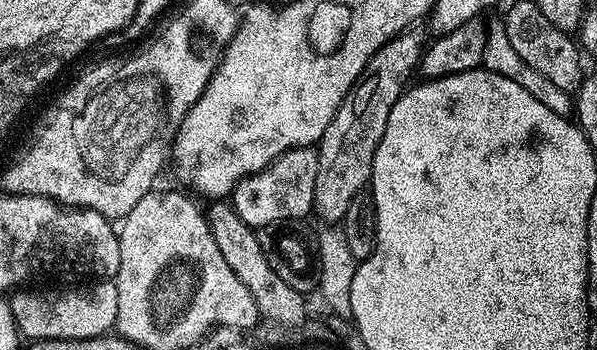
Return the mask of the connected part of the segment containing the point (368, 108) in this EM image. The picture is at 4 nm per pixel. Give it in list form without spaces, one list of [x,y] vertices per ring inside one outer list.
[[[418,28],[388,40],[388,44],[368,60],[357,84],[344,96],[340,108],[336,108],[332,124],[324,128],[324,136],[316,144],[318,163],[313,209],[315,215],[319,214],[326,221],[323,223],[341,223],[352,200],[367,189],[376,148],[380,140],[384,140],[384,128],[388,128],[388,112],[392,112],[392,104],[400,100],[404,87],[411,81],[409,78],[415,77],[427,42]]]

